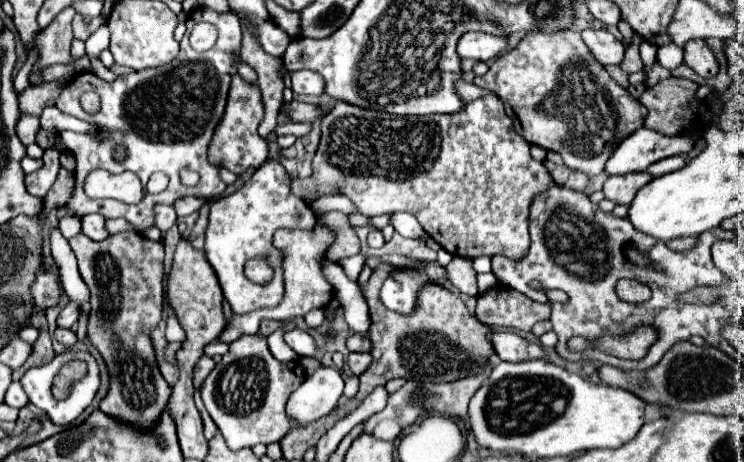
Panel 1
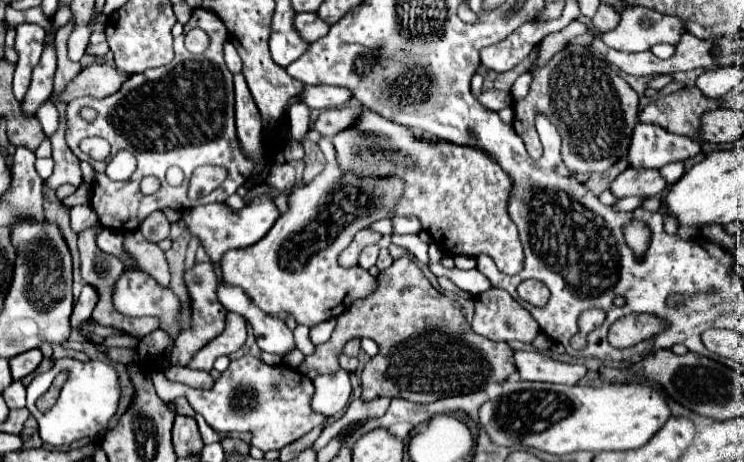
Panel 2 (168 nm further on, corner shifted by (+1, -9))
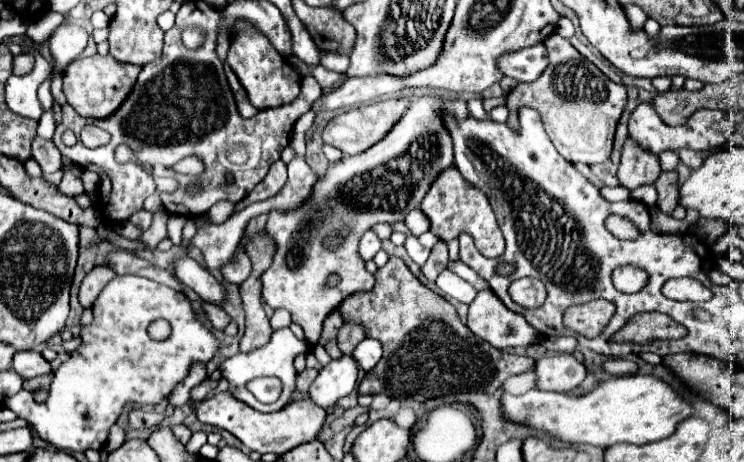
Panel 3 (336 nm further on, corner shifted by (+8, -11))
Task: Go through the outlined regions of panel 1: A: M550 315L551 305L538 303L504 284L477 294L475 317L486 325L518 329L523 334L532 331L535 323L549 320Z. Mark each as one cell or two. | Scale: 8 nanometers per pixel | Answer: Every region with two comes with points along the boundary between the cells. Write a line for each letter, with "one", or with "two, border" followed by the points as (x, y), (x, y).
A: one

